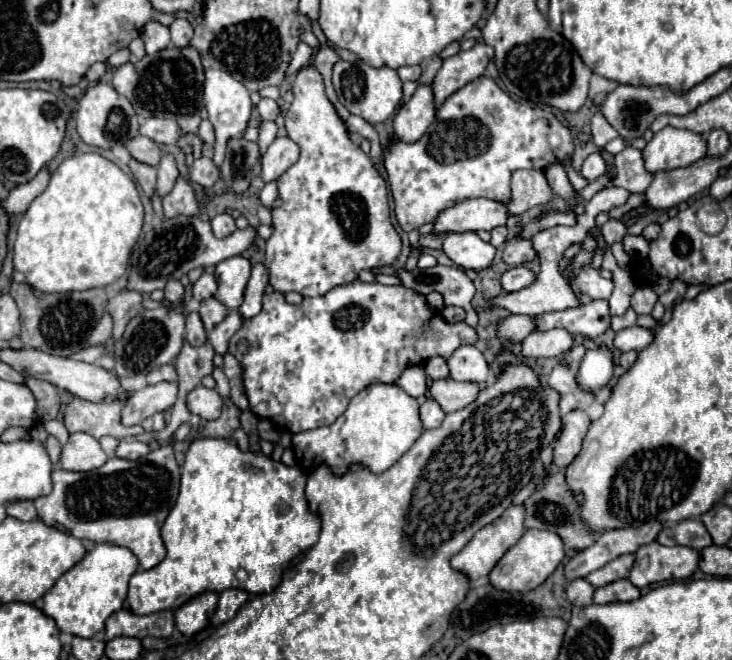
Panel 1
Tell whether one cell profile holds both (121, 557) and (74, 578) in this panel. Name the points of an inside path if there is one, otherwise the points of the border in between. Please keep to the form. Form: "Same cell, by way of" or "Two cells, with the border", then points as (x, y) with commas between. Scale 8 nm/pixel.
Same cell, by way of (95, 567)

